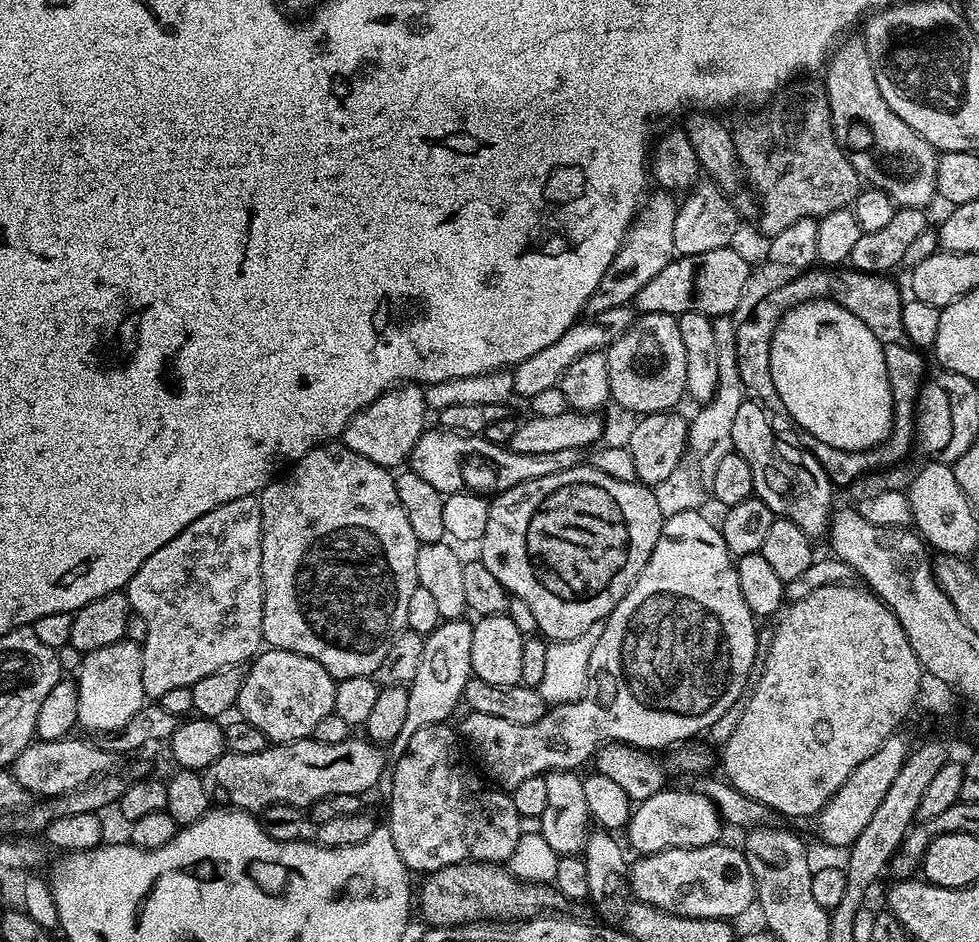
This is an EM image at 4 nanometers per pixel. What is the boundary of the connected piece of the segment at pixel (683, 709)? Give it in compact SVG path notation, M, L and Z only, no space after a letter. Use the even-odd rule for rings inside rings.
M697 510L674 514L665 519L658 542L654 546L646 566L638 574L638 578L630 586L630 590L622 598L622 602L618 602L618 606L614 606L614 610L608 615L607 620L603 621L602 638L598 638L598 643L596 643L594 650L590 653L590 670L588 671L588 690L586 696L589 702L591 700L594 704L588 704L589 702L553 704L547 709L545 715L536 724L532 725L518 725L510 722L509 719L473 711L469 711L467 713L468 717L461 724L458 724L459 735L466 741L471 755L478 761L479 767L483 769L487 779L493 785L499 786L504 790L511 790L518 787L526 778L544 776L549 772L580 770L580 767L587 760L589 763L595 757L598 745L605 738L611 738L618 744L629 744L635 748L645 750L657 750L656 748L668 750L673 746L680 746L685 742L695 741L699 737L696 736L699 732L707 733L714 726L714 722L718 722L718 718L722 718L722 714L726 714L726 710L730 710L730 706L738 703L741 699L739 696L742 695L741 697L743 697L745 695L746 689L753 679L754 669L758 664L758 620L757 617L753 616L750 606L746 606L746 602L742 598L742 589L738 586L736 560L730 554L730 550L722 538L719 527L715 523L711 524L703 516L704 514L703 511Z

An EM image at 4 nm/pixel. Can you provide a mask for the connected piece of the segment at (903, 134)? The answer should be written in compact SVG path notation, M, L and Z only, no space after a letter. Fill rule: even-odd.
M845 39L831 53L826 64L828 77L822 80L824 90L828 94L828 105L832 115L832 129L840 147L848 153L848 161L865 185L882 190L890 197L892 203L902 208L927 209L936 194L936 157L937 149L933 148L926 138L922 138L890 106L886 106L886 98L882 98L882 90L878 90L878 82L874 78L874 66L870 62L870 54L866 50L863 39Z

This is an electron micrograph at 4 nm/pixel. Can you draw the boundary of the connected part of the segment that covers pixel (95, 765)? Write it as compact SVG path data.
M69 734L62 740L42 740L33 739L32 743L26 746L26 750L22 750L22 754L18 754L18 758L13 760L10 765L10 771L14 778L18 778L18 782L23 788L36 798L51 798L53 796L64 796L67 792L73 792L96 779L97 776L105 775L117 767L117 753L109 751L107 747L99 748L96 744L87 744L84 740L75 740L75 735Z

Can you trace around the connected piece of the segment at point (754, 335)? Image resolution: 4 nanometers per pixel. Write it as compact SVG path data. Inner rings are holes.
M816 266L807 275L800 274L795 278L797 280L774 289L772 296L762 297L749 310L748 317L736 324L738 371L749 401L760 404L773 417L785 415L782 398L778 398L778 390L774 390L774 378L770 376L770 342L774 330L780 324L782 310L803 304L809 299L810 293L816 298L835 300L850 310L855 317L861 318L884 345L883 356L887 360L888 368L908 368L908 372L921 372L924 376L927 375L928 366L922 358L923 353L909 345L909 338L903 329L904 296L900 294L899 288L888 280L890 278L887 275L878 272L857 272L851 266Z

